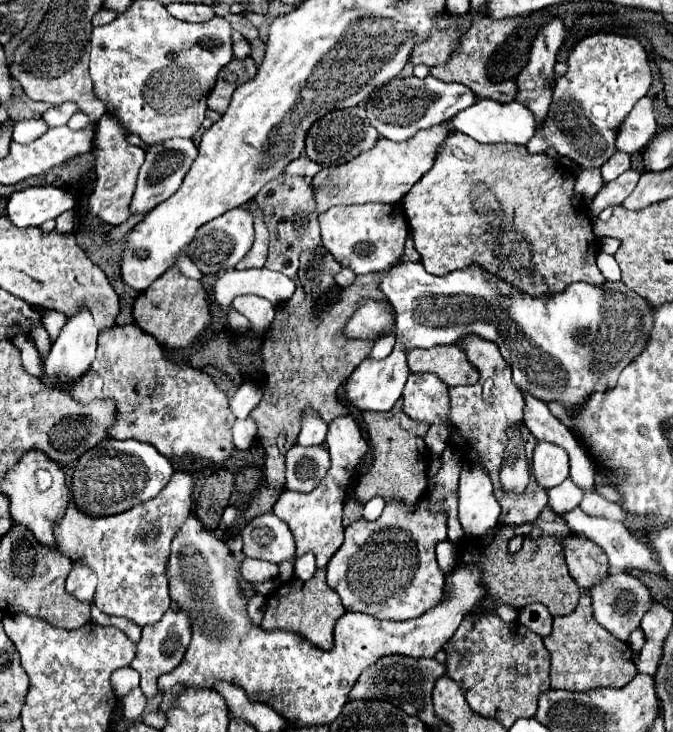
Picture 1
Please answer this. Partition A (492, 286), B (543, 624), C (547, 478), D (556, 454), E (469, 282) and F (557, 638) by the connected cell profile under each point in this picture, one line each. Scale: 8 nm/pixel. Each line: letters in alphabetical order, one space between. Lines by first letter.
A E
B
C D
F

